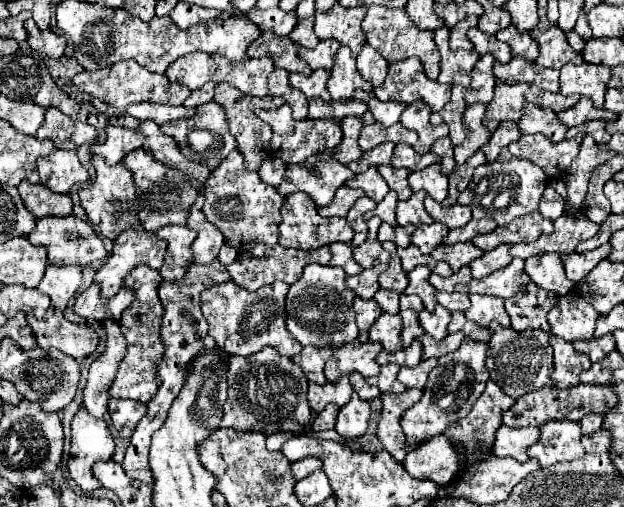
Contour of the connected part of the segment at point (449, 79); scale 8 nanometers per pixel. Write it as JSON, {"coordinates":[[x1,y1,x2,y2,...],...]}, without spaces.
{"coordinates":[[441,26,435,30,435,44,441,54,441,84,461,84,469,86,471,70,479,60,475,50,451,50,449,48,449,26]]}

